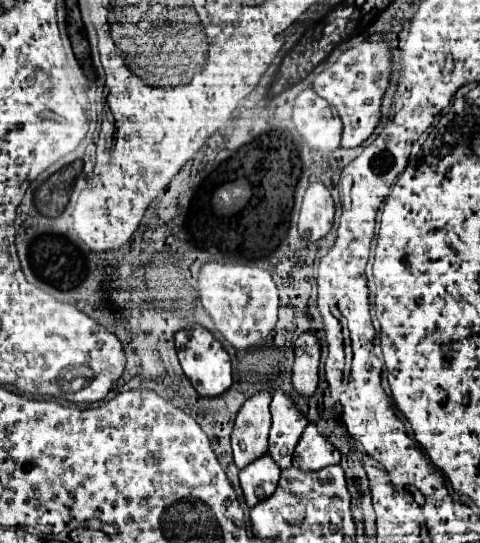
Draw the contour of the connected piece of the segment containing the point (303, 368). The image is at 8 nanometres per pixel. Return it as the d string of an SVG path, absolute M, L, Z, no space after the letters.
M303 333L295 341L295 365L293 365L293 385L295 391L311 391L317 389L319 383L319 357L321 345L315 333Z

